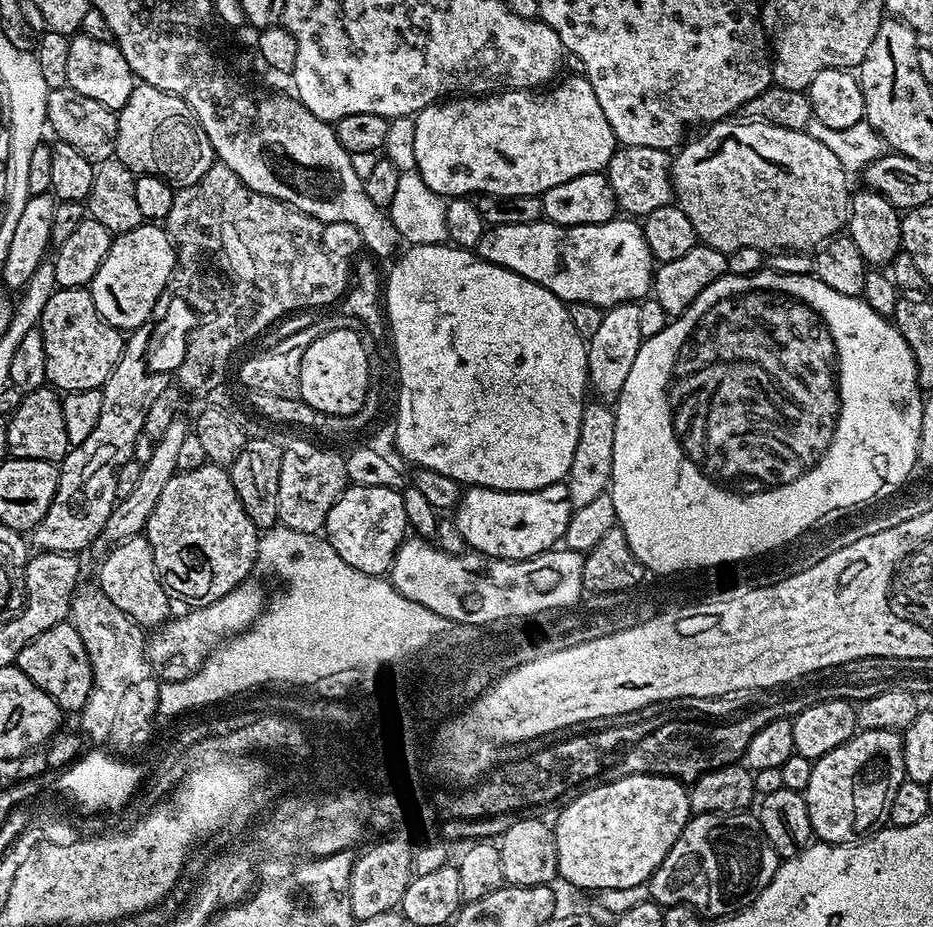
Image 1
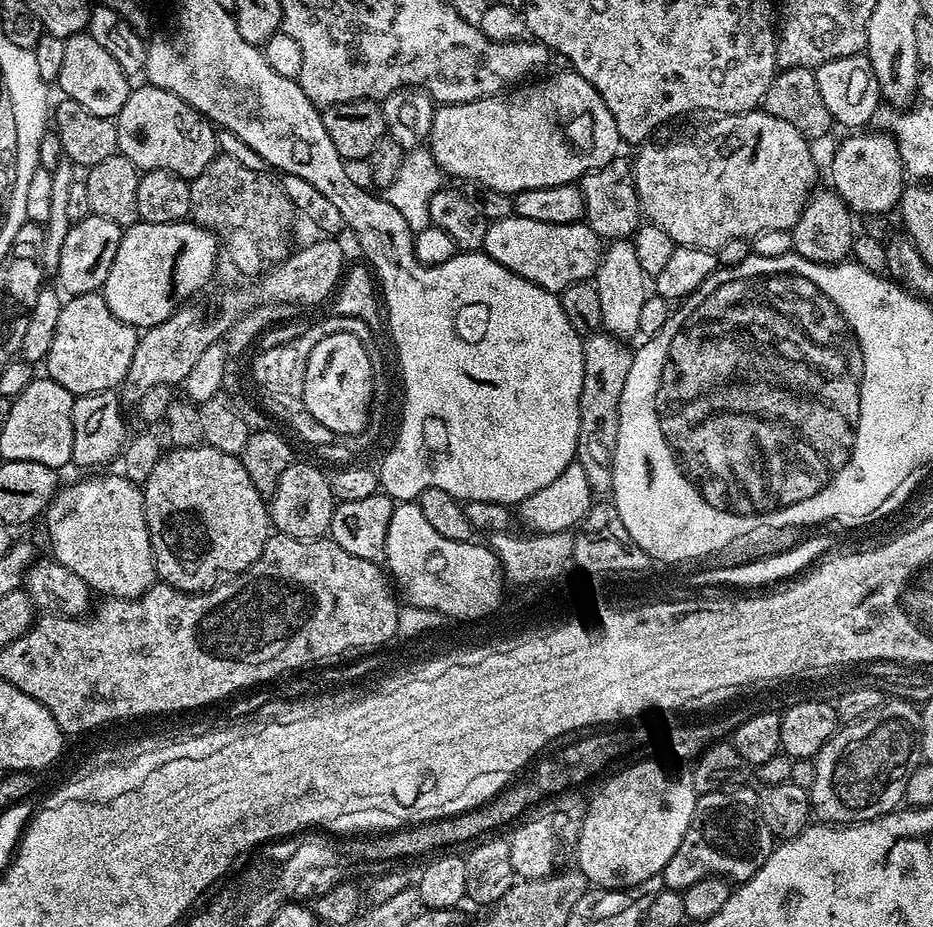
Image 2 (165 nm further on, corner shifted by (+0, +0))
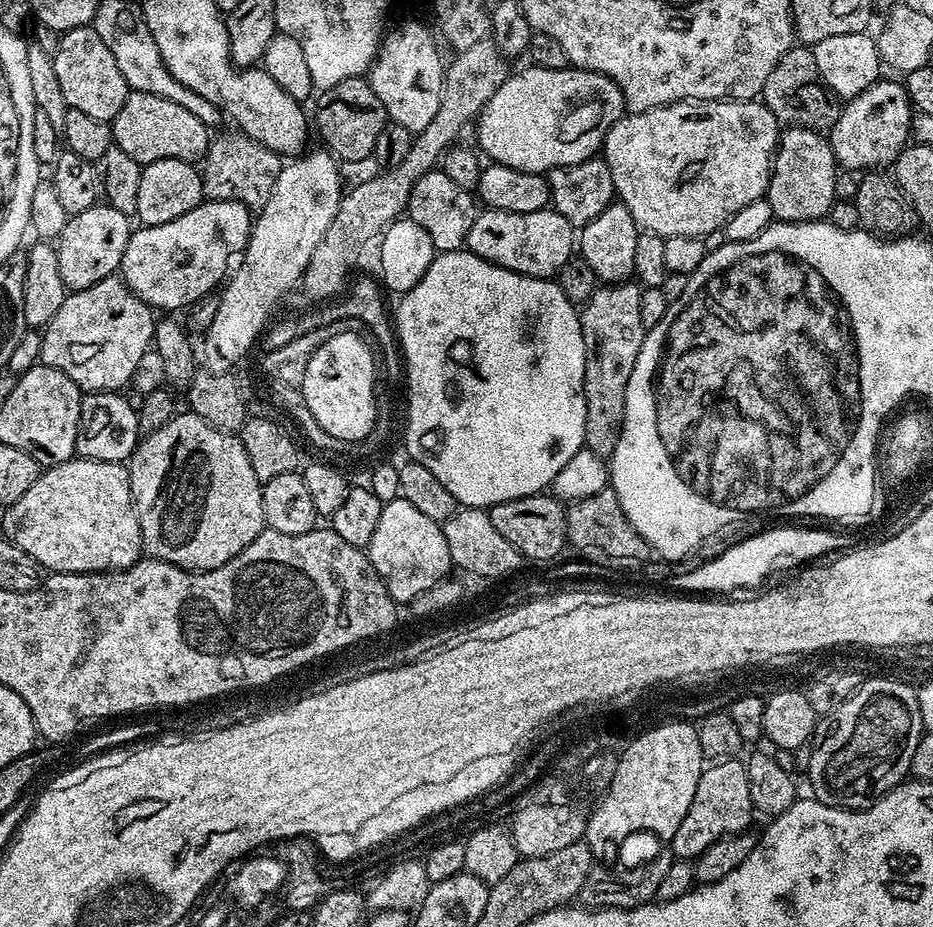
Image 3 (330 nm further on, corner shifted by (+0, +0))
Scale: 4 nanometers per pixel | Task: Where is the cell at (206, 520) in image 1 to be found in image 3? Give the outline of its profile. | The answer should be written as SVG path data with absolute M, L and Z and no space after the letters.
M184 410L184 413L173 415L160 429L145 435L136 445L135 452L127 461L128 477L132 487L132 500L136 504L136 513L140 523L140 542L143 551L151 559L161 560L166 564L173 564L175 568L182 568L185 572L209 572L234 558L258 534L265 531L264 511L262 510L262 494L264 489L262 481L254 474L254 466L250 466L250 458L246 458L246 450L242 446L239 435L230 432L219 432L210 427L202 418L198 418L192 411Z

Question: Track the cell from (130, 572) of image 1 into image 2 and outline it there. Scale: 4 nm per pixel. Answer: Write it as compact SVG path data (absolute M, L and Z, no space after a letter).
M123 474L117 476L96 476L93 480L80 480L77 484L61 487L53 500L48 503L48 507L42 513L42 521L48 527L48 544L52 547L50 552L51 559L58 561L62 566L66 566L66 570L74 570L74 574L78 574L78 578L82 578L82 582L88 584L89 589L100 592L108 592L112 598L139 598L143 592L147 592L149 588L157 583L156 564L152 560L152 543L150 542L150 534L146 526L146 518L144 517L144 493L137 485L134 485Z

